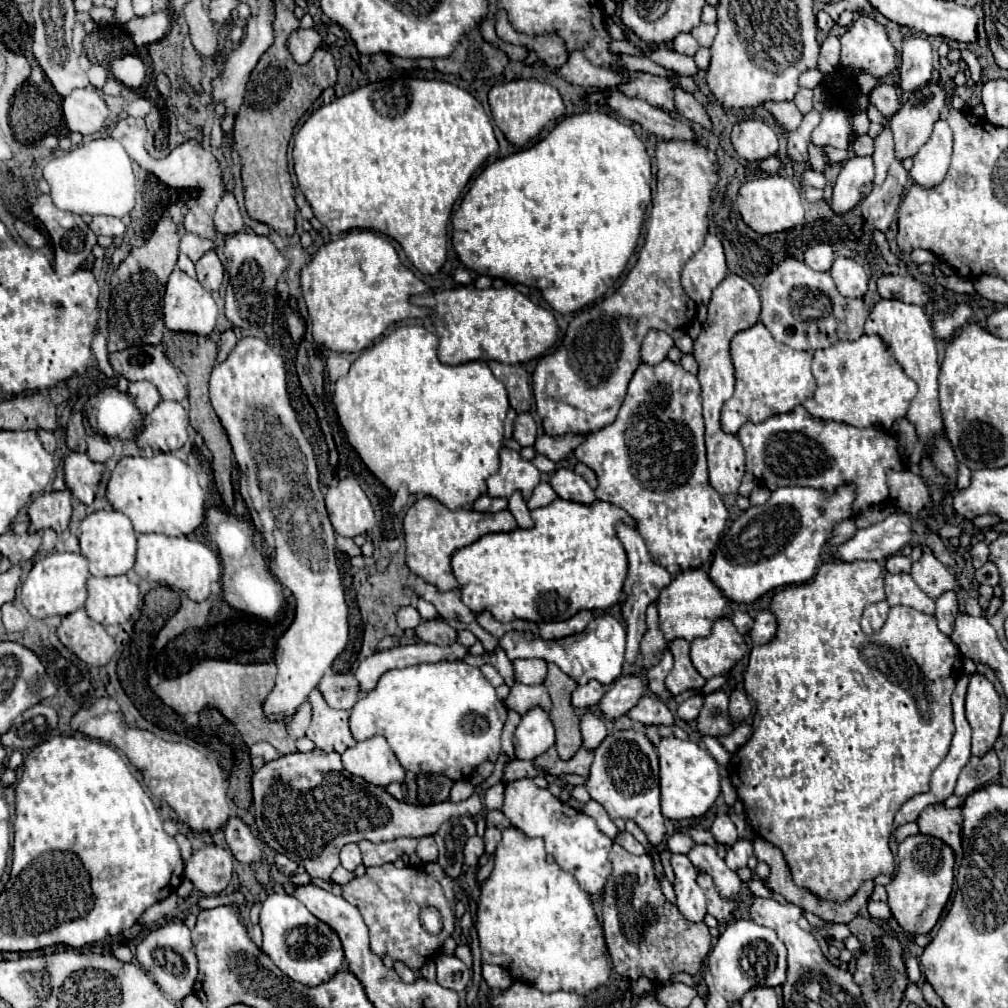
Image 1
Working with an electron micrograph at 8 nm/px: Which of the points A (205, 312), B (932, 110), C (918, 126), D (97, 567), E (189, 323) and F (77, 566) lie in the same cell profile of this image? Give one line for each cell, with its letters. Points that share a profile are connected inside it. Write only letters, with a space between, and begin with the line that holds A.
A E
B C
D
F

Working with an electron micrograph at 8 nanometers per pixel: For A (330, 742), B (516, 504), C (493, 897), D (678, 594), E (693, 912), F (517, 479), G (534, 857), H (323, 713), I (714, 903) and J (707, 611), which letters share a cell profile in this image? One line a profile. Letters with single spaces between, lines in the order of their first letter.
A H
B
C G
D J
E
F
I

